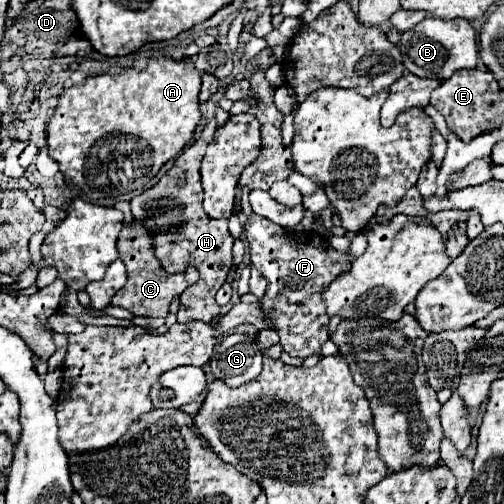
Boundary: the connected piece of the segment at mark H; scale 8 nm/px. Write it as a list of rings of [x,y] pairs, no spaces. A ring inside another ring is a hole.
[[[210,101],[210,105],[212,105],[212,117],[206,121],[200,137],[176,157],[174,165],[160,177],[160,181],[154,187],[142,191],[130,201],[134,219],[142,219],[146,227],[156,235],[154,253],[162,261],[162,267],[168,273],[184,271],[188,265],[194,265],[200,271],[202,279],[190,285],[180,295],[180,309],[176,315],[178,315],[178,321],[182,323],[188,323],[192,319],[212,321],[220,315],[220,305],[214,301],[214,295],[226,281],[228,269],[232,265],[234,237],[228,231],[228,221],[206,217],[202,209],[204,191],[200,183],[200,161],[206,153],[206,145],[212,141],[214,131],[218,127],[218,123],[214,121],[214,103]]]

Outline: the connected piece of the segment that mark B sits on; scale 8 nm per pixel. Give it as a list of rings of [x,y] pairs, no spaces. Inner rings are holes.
[[[428,17],[420,21],[414,29],[402,33],[400,39],[400,53],[404,67],[418,77],[440,77],[446,81],[458,69],[474,69],[478,63],[478,49],[476,49],[476,33],[466,19],[450,19],[442,21],[436,17]]]

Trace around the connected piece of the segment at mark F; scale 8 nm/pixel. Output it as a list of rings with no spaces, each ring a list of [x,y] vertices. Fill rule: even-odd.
[[[256,213],[248,217],[244,231],[250,245],[252,265],[268,281],[268,289],[258,303],[264,309],[264,319],[280,335],[282,349],[290,357],[300,359],[320,355],[322,345],[328,341],[326,325],[330,321],[320,293],[332,281],[332,277],[338,277],[348,263],[356,261],[356,257],[364,253],[368,247],[368,237],[364,233],[356,235],[350,243],[350,249],[342,253],[330,247],[328,241],[314,231],[298,235],[298,231],[280,229],[280,225],[272,225],[272,221]]]

